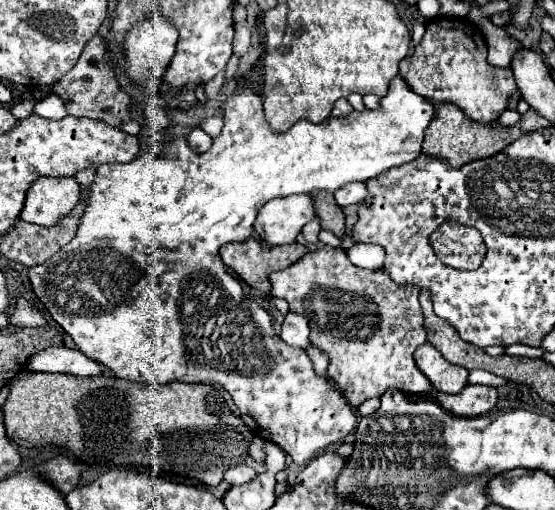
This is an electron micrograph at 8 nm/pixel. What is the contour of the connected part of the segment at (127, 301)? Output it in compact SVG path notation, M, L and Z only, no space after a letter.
M395 76L391 80L389 86L389 94L385 98L381 98L379 108L377 110L363 110L357 112L353 110L347 116L341 118L327 118L321 124L313 124L309 120L299 120L291 130L287 132L275 132L271 130L271 126L265 120L263 114L263 100L261 96L257 96L249 86L237 86L235 94L229 96L223 102L223 130L217 138L213 138L213 144L207 152L197 154L189 148L187 138L173 138L167 140L163 144L161 154L141 154L139 158L135 158L133 162L127 164L99 164L95 170L95 180L89 186L89 196L85 200L85 212L83 218L79 222L77 234L75 238L63 246L57 254L53 254L49 260L45 260L39 266L29 268L29 280L33 286L33 292L37 294L37 298L45 304L45 308L49 310L49 314L53 316L53 320L73 338L73 342L77 344L77 348L87 354L89 358L93 358L95 362L103 364L105 368L109 368L115 376L119 378L127 378L127 380L143 380L143 382L151 382L151 384L171 384L171 382L217 382L221 384L233 398L235 406L241 412L241 420L251 428L251 432L255 436L261 436L263 440L275 442L279 448L283 448L295 464L305 466L309 464L321 450L325 450L327 446L343 440L347 434L351 434L357 426L357 412L347 404L347 400L343 398L341 390L327 378L327 376L319 376L313 370L313 364L309 360L309 356L305 354L305 350L301 348L293 348L287 346L273 330L271 324L271 316L255 302L245 298L241 284L237 282L235 276L231 276L227 272L227 266L221 262L219 258L219 248L223 244L229 242L245 242L251 234L253 234L253 224L257 218L259 208L273 200L273 198L283 198L283 196L291 196L291 194L303 194L303 192L313 192L313 190L327 190L327 192L335 192L337 188L349 184L349 182L367 182L369 178L393 168L393 166L401 166L407 164L411 160L415 160L421 154L421 144L423 144L423 132L425 128L431 124L435 116L435 108L429 100L425 100L423 96L415 94L407 82L401 76Z

